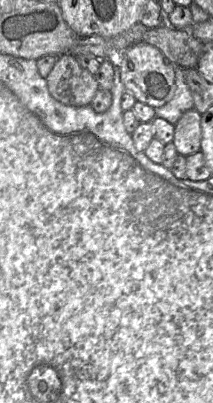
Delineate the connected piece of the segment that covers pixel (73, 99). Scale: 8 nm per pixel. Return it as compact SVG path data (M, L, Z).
M71 53L58 57L46 81L54 99L74 107L90 105L99 89L95 76L83 68Z

